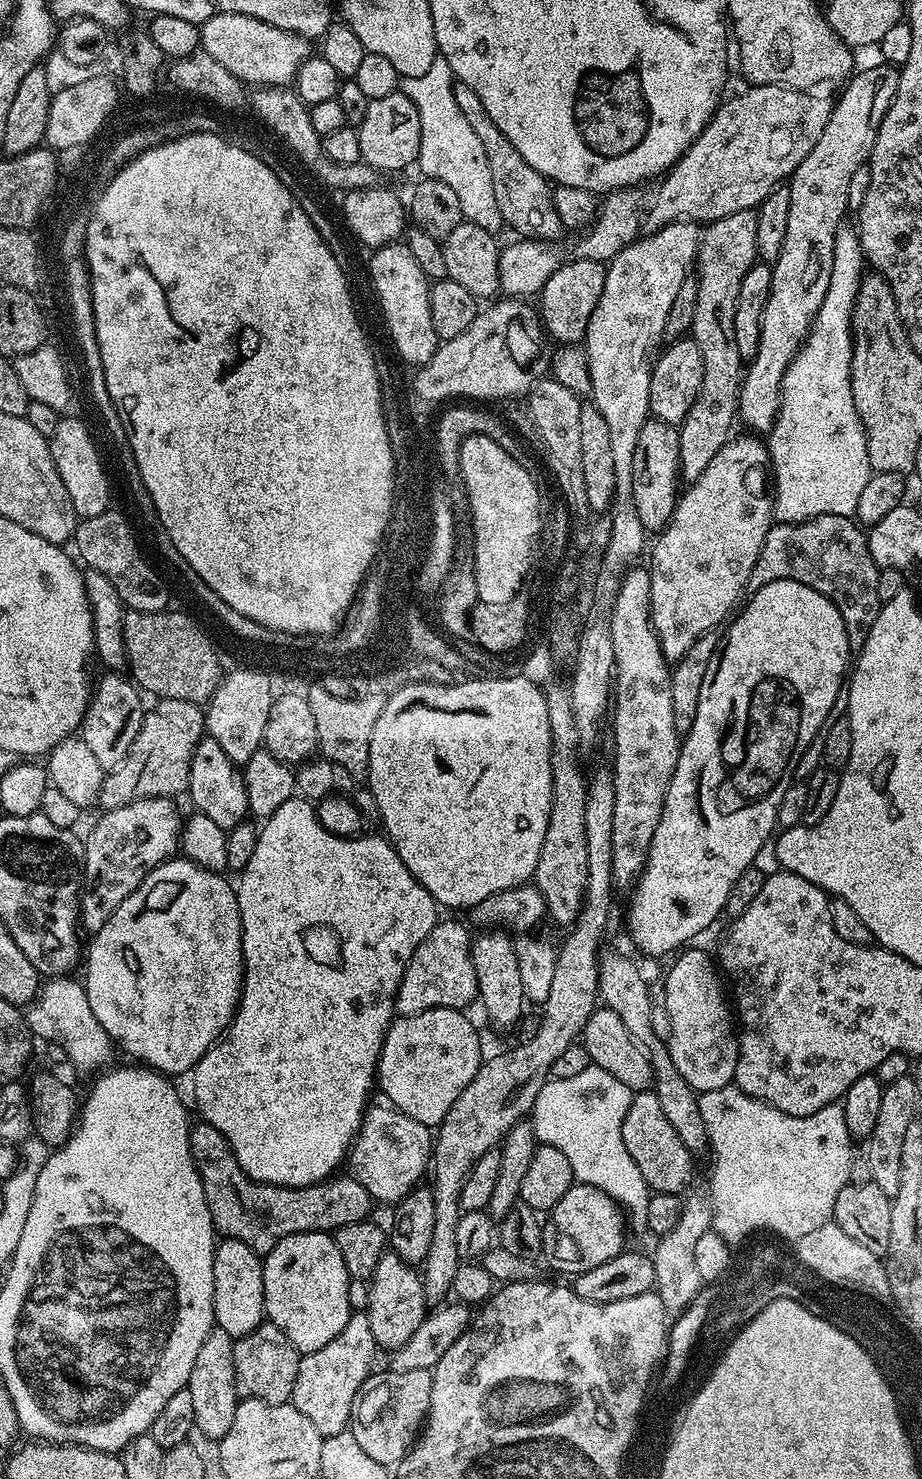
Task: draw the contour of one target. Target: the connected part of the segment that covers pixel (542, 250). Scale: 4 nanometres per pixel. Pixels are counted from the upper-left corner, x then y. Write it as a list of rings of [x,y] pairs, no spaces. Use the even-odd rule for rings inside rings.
[[[633,186],[618,188],[614,192],[607,193],[590,227],[583,233],[585,236],[573,242],[572,253],[568,253],[563,248],[563,243],[535,238],[516,238],[513,244],[505,243],[500,249],[500,261],[498,262],[500,292],[508,298],[535,297],[543,290],[544,283],[550,278],[550,274],[554,274],[554,270],[568,263],[570,256],[574,260],[593,260],[599,264],[613,260],[625,246],[641,235],[642,221],[646,215],[646,196],[644,200],[640,191],[639,187]]]

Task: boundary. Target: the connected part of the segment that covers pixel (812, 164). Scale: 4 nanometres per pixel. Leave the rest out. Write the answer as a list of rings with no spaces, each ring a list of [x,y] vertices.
[[[878,64],[877,68],[868,68],[865,72],[857,71],[843,85],[844,93],[841,94],[840,101],[837,99],[832,105],[832,113],[826,122],[826,130],[822,130],[822,138],[818,138],[818,142],[814,142],[814,150],[810,150],[810,154],[802,158],[787,185],[790,190],[790,219],[786,225],[786,242],[782,242],[782,254],[778,254],[778,258],[772,264],[770,298],[762,314],[758,350],[754,358],[747,361],[746,371],[740,381],[738,420],[748,427],[745,429],[753,433],[767,434],[772,431],[772,425],[776,422],[776,415],[780,409],[782,378],[808,336],[818,306],[826,296],[826,286],[830,286],[830,270],[834,266],[834,238],[836,231],[842,226],[843,220],[840,219],[843,218],[844,212],[849,211],[847,192],[850,190],[850,178],[859,167],[867,165],[874,150],[874,142],[878,138],[878,126],[882,126],[882,118],[886,110],[890,110],[890,102],[898,90],[899,71],[891,64]]]

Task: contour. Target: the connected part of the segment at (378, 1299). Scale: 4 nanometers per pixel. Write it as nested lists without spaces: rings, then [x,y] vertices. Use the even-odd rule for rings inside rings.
[[[388,1250],[382,1258],[378,1258],[378,1266],[367,1288],[366,1311],[377,1349],[395,1350],[406,1346],[410,1334],[418,1330],[426,1315],[424,1282],[421,1273],[413,1265],[404,1264],[402,1258],[398,1258],[395,1252]]]

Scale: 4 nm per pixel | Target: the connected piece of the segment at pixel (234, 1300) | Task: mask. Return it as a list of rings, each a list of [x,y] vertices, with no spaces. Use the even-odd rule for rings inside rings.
[[[221,1239],[216,1245],[214,1254],[214,1318],[215,1327],[226,1330],[234,1338],[250,1334],[250,1330],[257,1328],[259,1324],[265,1323],[264,1314],[264,1262],[246,1242],[237,1240]]]

